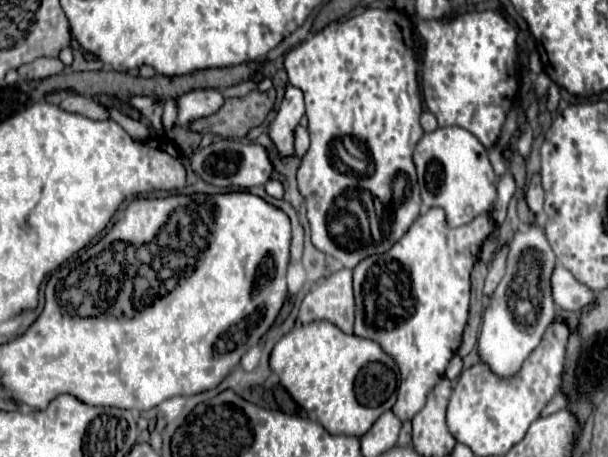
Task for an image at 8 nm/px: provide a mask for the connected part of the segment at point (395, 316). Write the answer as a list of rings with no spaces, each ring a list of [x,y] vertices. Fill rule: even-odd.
[[[424,210],[410,230],[398,240],[386,254],[370,256],[354,268],[354,296],[356,296],[356,324],[354,334],[360,338],[374,340],[390,354],[400,370],[398,400],[392,412],[400,420],[412,420],[418,410],[426,404],[428,392],[442,380],[446,364],[458,352],[462,342],[462,330],[468,322],[470,308],[470,272],[480,258],[484,238],[494,228],[488,214],[480,214],[474,222],[458,228],[446,226],[444,210]]]

